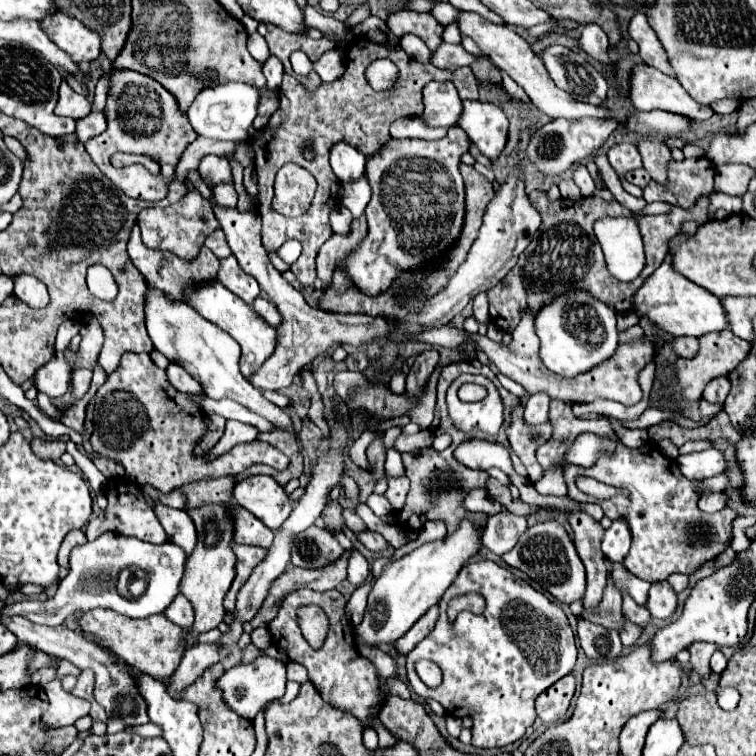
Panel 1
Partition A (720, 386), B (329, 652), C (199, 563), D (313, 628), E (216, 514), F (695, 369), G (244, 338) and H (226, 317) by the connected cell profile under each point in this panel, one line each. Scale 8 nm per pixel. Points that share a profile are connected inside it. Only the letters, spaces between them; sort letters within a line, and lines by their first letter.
A
B
C E
D
F
G H

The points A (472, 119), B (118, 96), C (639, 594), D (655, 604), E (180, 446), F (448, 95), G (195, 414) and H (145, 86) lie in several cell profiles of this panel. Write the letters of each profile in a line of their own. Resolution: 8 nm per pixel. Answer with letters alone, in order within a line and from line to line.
A
B H
C
D
E G
F

